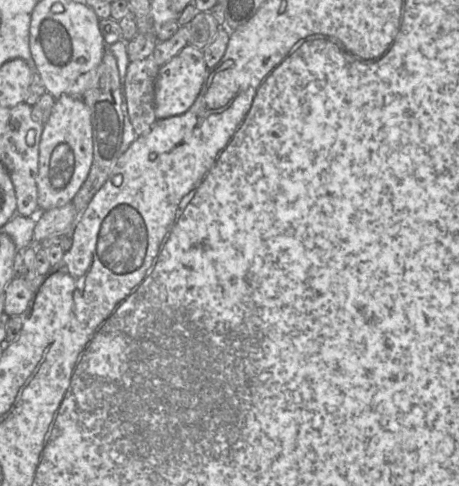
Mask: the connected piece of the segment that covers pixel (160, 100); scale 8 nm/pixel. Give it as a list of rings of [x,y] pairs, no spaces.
[[[189,44],[160,67],[155,82],[155,114],[157,120],[174,117],[189,110],[208,78],[210,70],[205,64],[203,50]]]

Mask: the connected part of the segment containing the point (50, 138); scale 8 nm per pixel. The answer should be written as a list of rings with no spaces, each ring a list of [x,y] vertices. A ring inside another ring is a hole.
[[[61,95],[43,126],[36,178],[40,212],[71,202],[88,177],[93,161],[90,110],[81,98]]]

